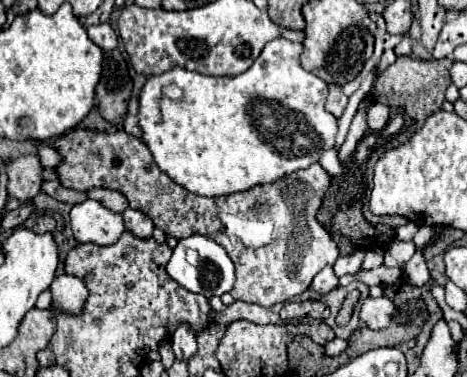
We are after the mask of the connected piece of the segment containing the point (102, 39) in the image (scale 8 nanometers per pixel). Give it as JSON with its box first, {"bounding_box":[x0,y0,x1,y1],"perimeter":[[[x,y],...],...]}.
{"bounding_box":[87,23,117,51],"perimeter":[[[109,23],[87,27],[87,33],[89,33],[89,39],[103,51],[111,51],[117,47],[117,35]]]}

